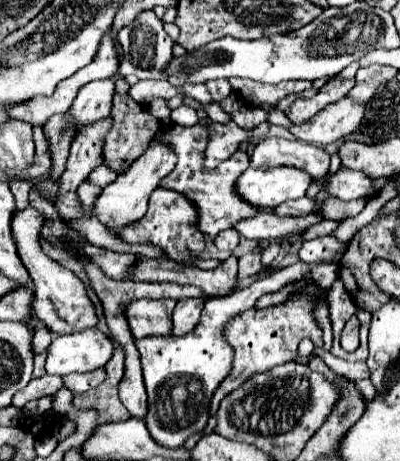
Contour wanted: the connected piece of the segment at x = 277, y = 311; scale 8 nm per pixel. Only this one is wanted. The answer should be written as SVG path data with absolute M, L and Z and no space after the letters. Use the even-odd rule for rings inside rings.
M307 287L301 295L289 297L289 301L285 301L281 305L267 307L267 309L247 309L247 311L239 313L237 317L231 317L225 323L223 337L233 347L235 357L233 357L233 367L231 367L229 375L223 379L223 383L217 387L217 391L211 397L211 403L209 403L211 419L215 417L215 411L221 403L221 399L227 393L231 393L233 389L241 387L243 381L247 381L247 377L251 377L253 373L263 373L263 371L271 369L273 365L283 365L287 361L293 361L297 357L297 345L303 337L313 339L313 343L317 347L323 345L321 329L313 317L319 295L321 295L321 291L317 287Z

